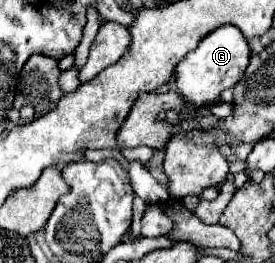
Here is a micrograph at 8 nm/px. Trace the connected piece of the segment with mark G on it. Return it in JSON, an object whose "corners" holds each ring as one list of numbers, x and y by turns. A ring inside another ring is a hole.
{"corners":[[224,25,214,29,212,33,208,33,194,51,190,51,176,67,174,71,174,91,184,99,184,109,176,111,180,119,186,119,192,115,194,109,200,107,208,107,214,105,220,99,220,93,224,89,234,87,246,67,248,67,248,59,250,59,250,49,246,43,246,37,242,37,240,29,234,25]]}

